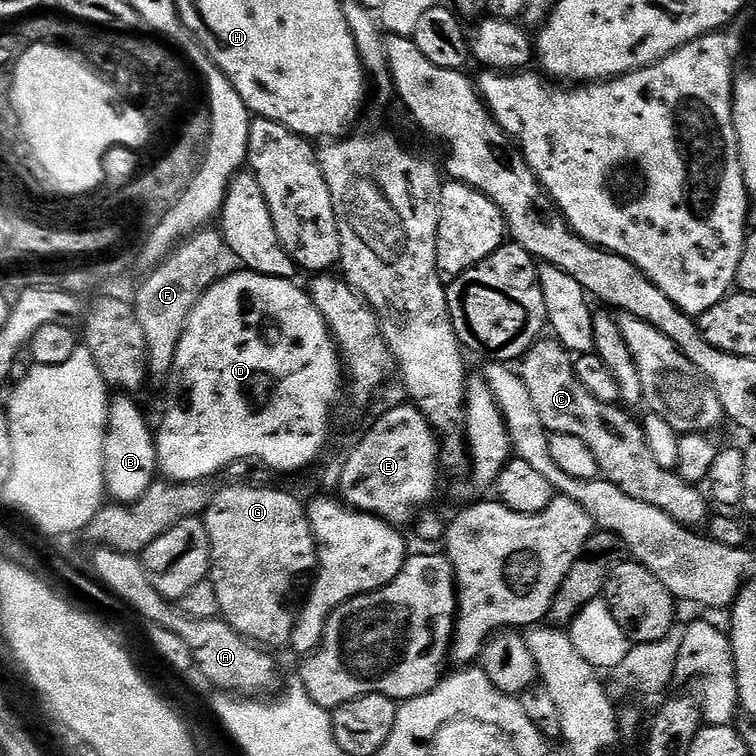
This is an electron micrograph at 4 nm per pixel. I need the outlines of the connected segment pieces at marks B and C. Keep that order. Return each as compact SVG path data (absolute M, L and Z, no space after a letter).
M116 394L108 402L108 429L104 443L104 491L117 504L134 504L157 479L156 437L144 412L128 394Z
M541 338L532 344L530 350L526 350L526 354L520 357L514 371L522 378L530 399L534 401L534 410L538 410L538 418L542 418L542 426L546 426L548 433L554 436L570 434L573 438L579 438L586 446L590 446L590 451L593 452L594 459L598 462L600 476L614 482L614 486L618 486L622 494L630 494L630 498L638 498L638 502L658 506L658 510L670 514L670 518L674 518L685 528L699 529L709 519L709 497L697 485L685 482L675 470L663 468L658 466L658 462L654 462L654 454L650 454L650 446L646 446L641 421L631 420L627 416L629 413L623 407L598 402L598 398L594 398L586 390L586 386L578 382L573 353L567 352L555 338Z

